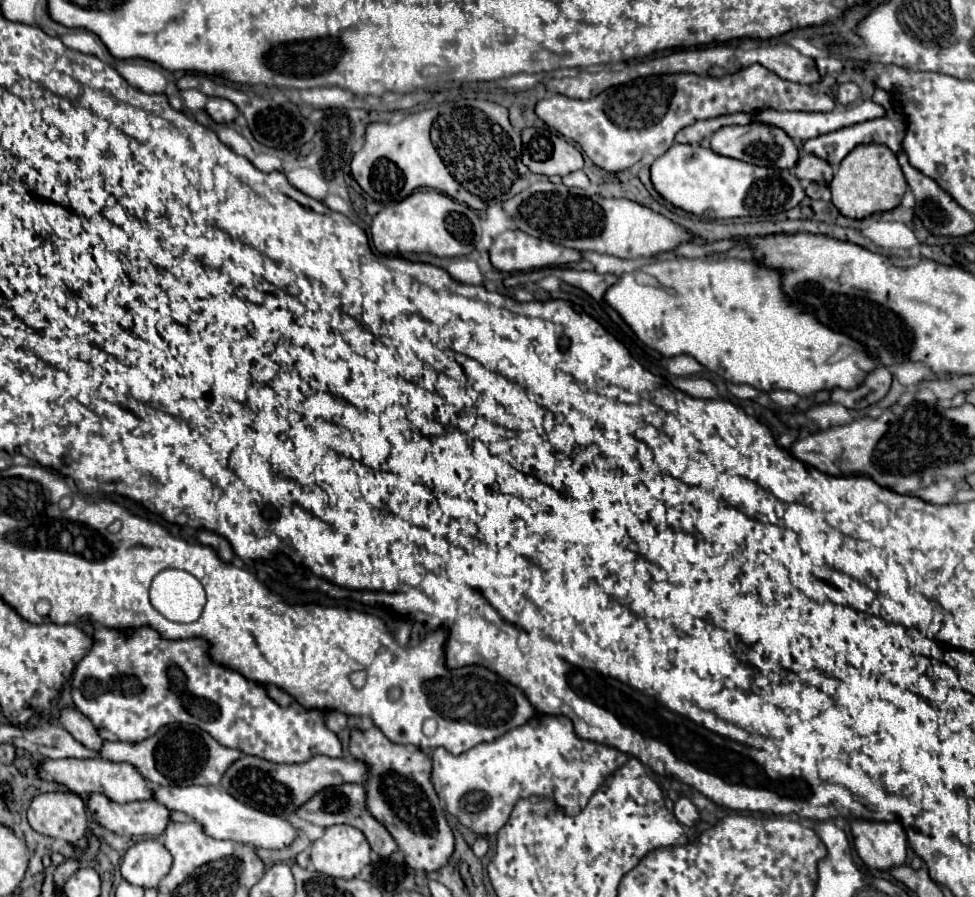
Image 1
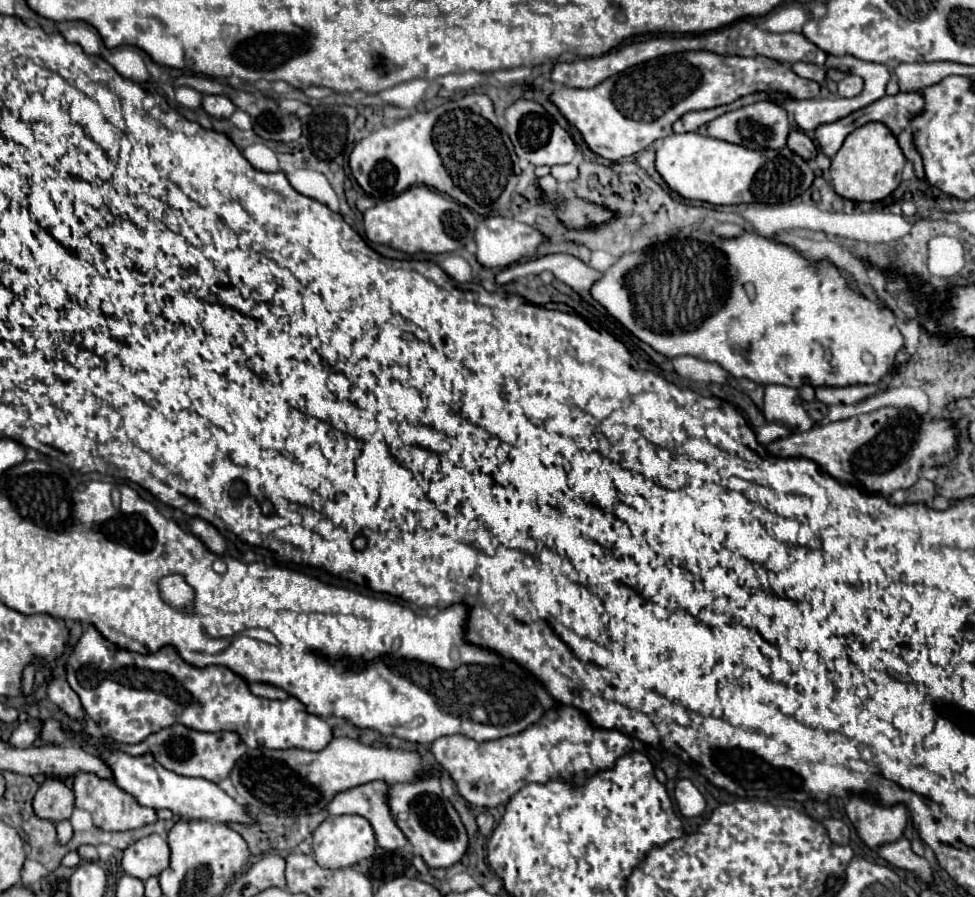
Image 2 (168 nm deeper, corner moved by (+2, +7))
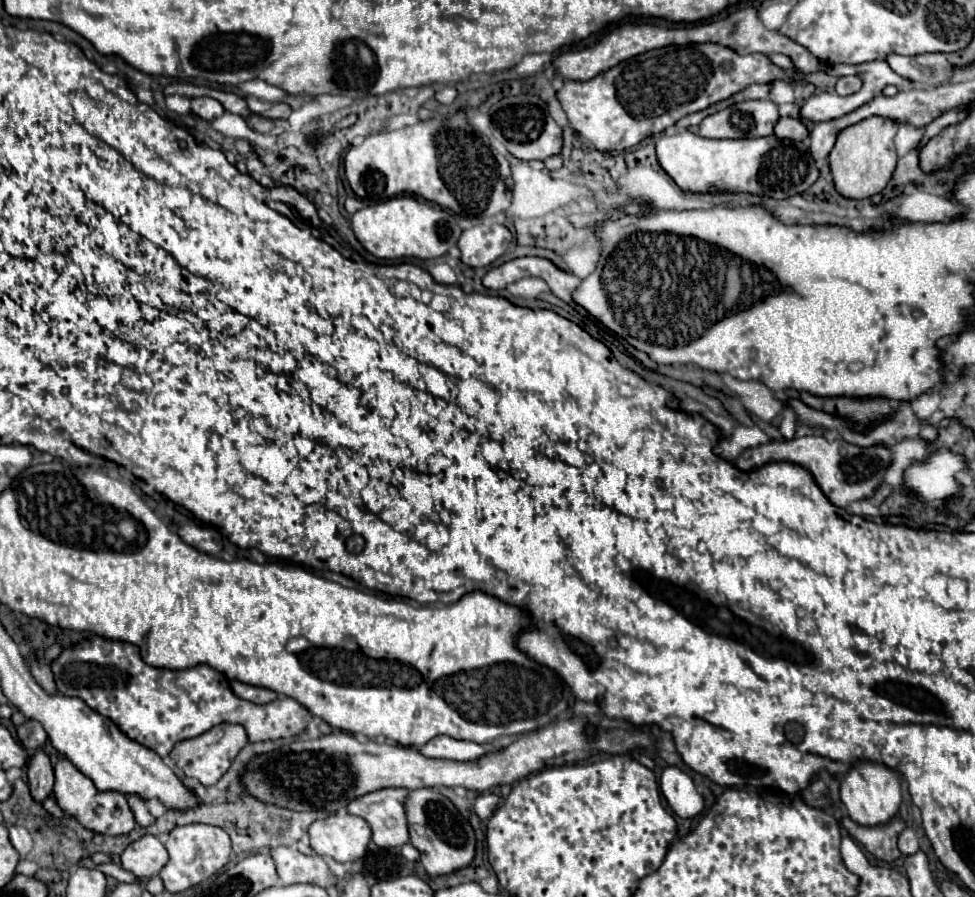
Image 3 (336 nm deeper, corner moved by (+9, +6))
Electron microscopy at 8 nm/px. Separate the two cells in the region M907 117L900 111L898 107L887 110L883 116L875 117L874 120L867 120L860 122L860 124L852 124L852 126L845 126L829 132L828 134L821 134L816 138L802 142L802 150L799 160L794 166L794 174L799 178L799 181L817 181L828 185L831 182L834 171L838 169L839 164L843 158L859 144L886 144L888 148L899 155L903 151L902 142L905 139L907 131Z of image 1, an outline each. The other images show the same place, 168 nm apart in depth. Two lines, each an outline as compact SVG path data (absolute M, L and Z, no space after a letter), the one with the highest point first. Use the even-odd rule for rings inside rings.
M898 107L887 110L883 116L875 117L874 120L867 120L860 122L860 124L852 124L852 126L845 126L835 130L835 132L829 132L828 134L821 134L816 138L802 142L802 150L805 153L815 154L819 158L825 160L830 164L831 169L838 169L839 164L843 161L843 158L859 144L886 144L888 148L894 152L895 155L899 155L903 151L902 142L905 139L907 131L907 117L900 111Z
M801 150L799 160L797 160L793 171L799 181L817 181L828 185L834 176L835 170L831 169L830 164L819 156Z

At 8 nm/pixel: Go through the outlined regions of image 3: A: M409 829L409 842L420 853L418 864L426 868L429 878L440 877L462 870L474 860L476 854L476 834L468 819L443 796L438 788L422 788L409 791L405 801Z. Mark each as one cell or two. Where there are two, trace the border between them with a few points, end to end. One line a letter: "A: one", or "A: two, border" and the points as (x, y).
A: one

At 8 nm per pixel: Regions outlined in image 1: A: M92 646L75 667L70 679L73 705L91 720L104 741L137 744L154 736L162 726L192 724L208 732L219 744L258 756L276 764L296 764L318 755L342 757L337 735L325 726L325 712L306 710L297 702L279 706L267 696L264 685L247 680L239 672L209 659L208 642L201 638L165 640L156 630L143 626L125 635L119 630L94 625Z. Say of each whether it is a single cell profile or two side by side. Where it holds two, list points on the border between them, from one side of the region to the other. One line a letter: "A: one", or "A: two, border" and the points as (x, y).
A: one

